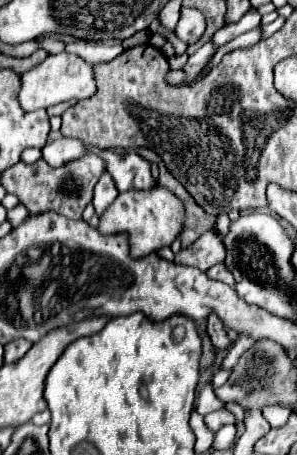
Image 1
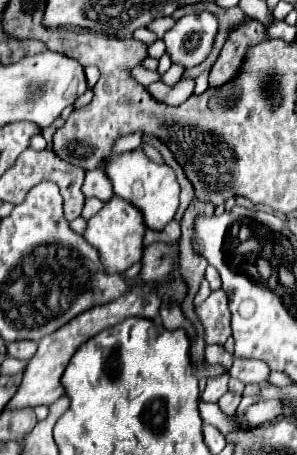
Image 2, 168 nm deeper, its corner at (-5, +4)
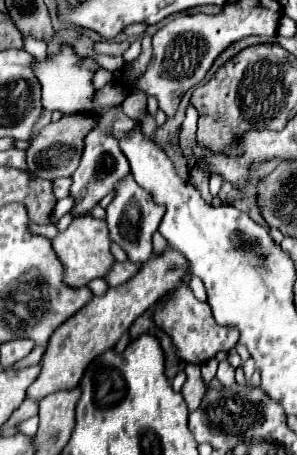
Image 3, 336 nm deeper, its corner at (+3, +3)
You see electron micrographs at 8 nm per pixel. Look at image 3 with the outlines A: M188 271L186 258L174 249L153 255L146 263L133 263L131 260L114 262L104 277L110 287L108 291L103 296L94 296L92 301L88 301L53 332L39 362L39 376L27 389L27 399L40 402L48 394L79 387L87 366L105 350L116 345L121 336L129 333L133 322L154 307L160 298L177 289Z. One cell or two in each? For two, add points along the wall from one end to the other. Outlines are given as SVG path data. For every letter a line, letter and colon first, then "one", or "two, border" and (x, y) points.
A: two, border (143, 263), (139, 270), (126, 281), (120, 285), (110, 287)

